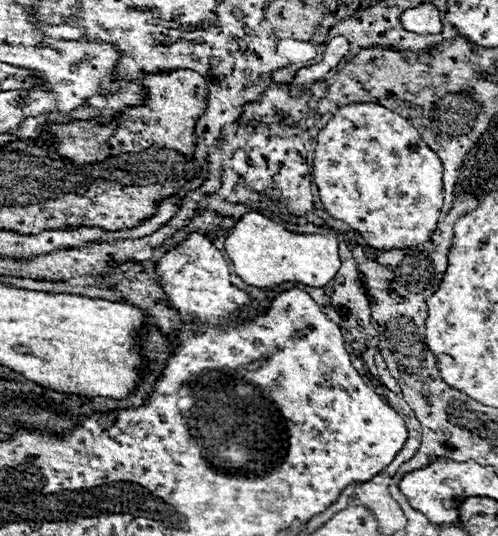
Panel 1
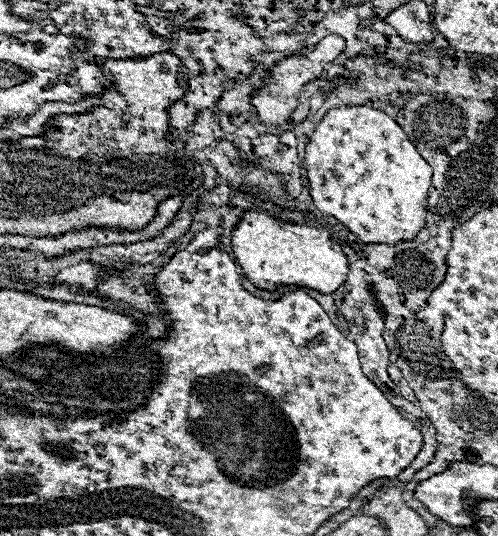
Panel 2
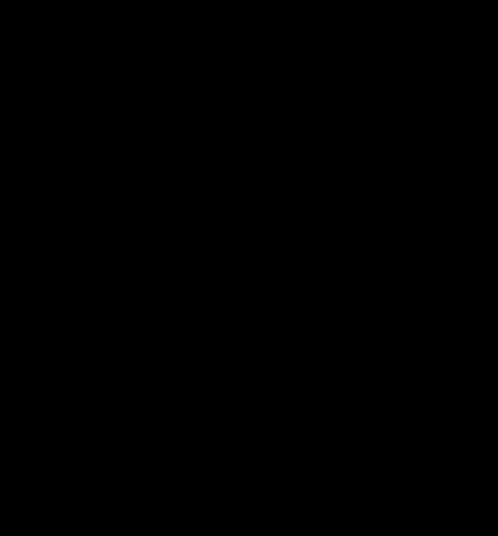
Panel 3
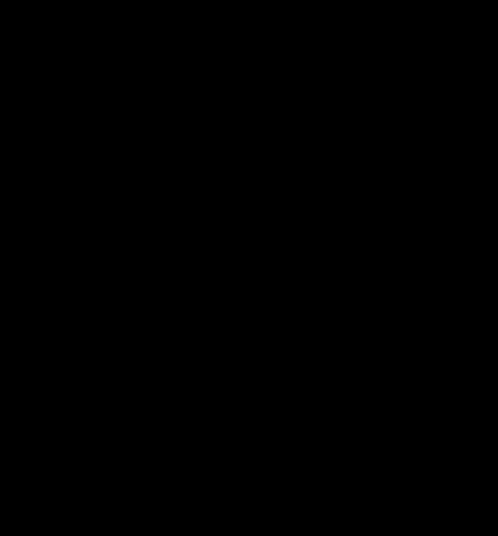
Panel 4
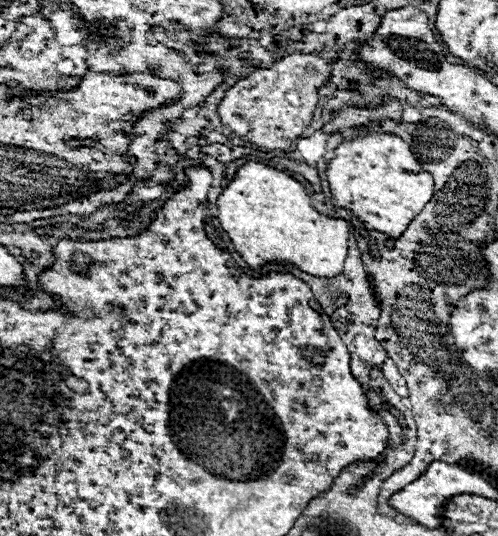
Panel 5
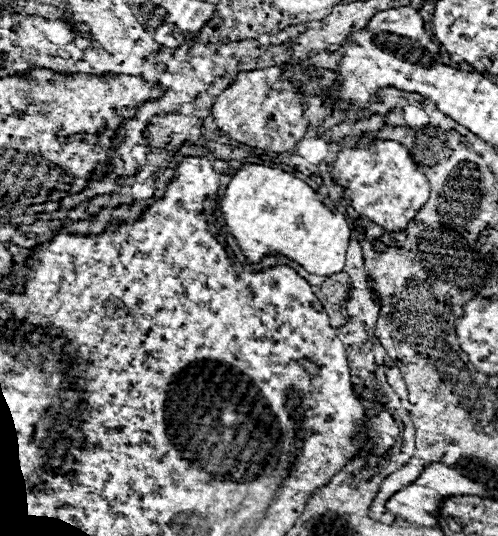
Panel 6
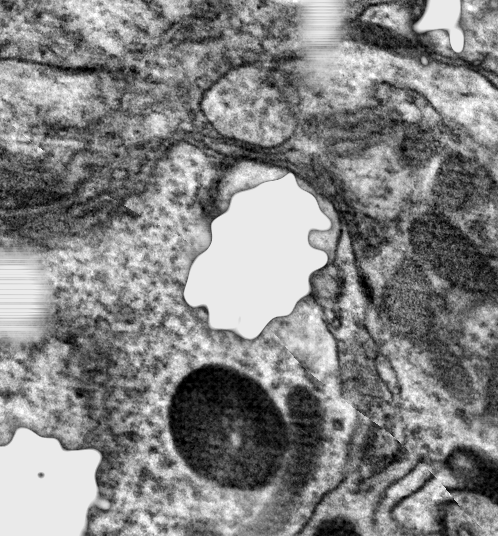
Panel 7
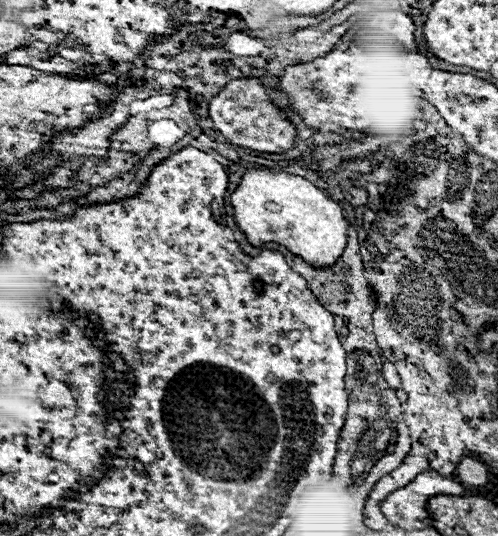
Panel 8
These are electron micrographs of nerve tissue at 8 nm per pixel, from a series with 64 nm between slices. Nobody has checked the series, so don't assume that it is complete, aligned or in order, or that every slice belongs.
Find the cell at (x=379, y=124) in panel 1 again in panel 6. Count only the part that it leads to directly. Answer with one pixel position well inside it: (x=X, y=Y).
(x=380, y=179)

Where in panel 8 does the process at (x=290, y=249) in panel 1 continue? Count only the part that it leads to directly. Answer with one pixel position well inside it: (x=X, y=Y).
(x=270, y=206)

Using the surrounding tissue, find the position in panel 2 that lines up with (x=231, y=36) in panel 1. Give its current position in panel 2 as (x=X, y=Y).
(x=216, y=22)

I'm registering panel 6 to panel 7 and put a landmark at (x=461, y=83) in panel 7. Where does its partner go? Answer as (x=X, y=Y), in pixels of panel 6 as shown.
(x=469, y=89)

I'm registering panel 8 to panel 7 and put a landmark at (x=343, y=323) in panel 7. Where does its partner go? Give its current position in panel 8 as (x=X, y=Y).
(x=351, y=329)

